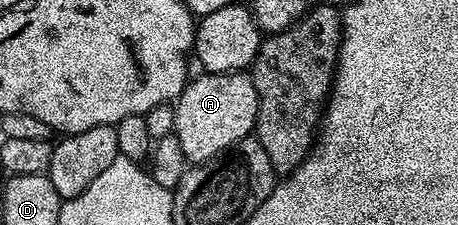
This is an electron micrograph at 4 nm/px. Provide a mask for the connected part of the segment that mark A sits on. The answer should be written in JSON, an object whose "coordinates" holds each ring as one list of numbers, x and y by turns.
{"coordinates":[[248,73,210,74,194,77,176,98,173,134,179,140,186,159,196,164,222,154,239,140,250,137,257,125,257,93]]}

